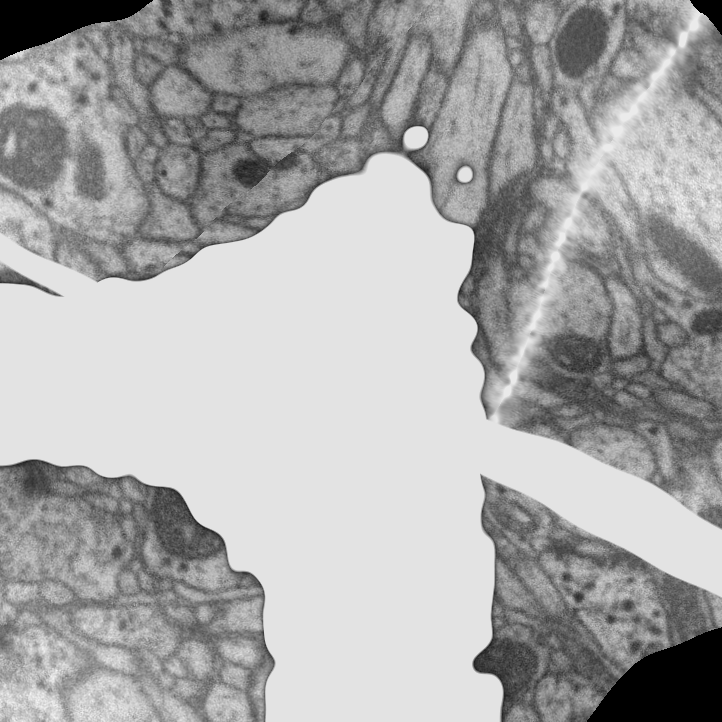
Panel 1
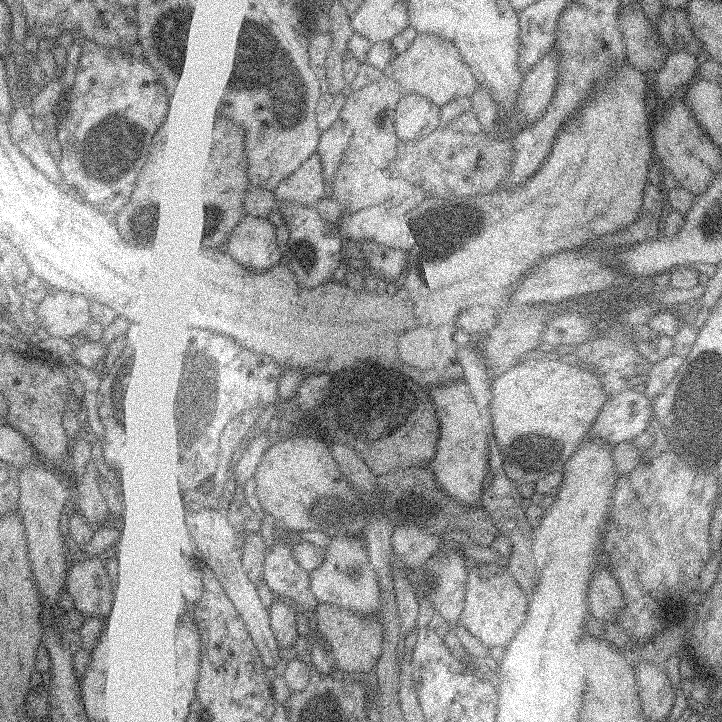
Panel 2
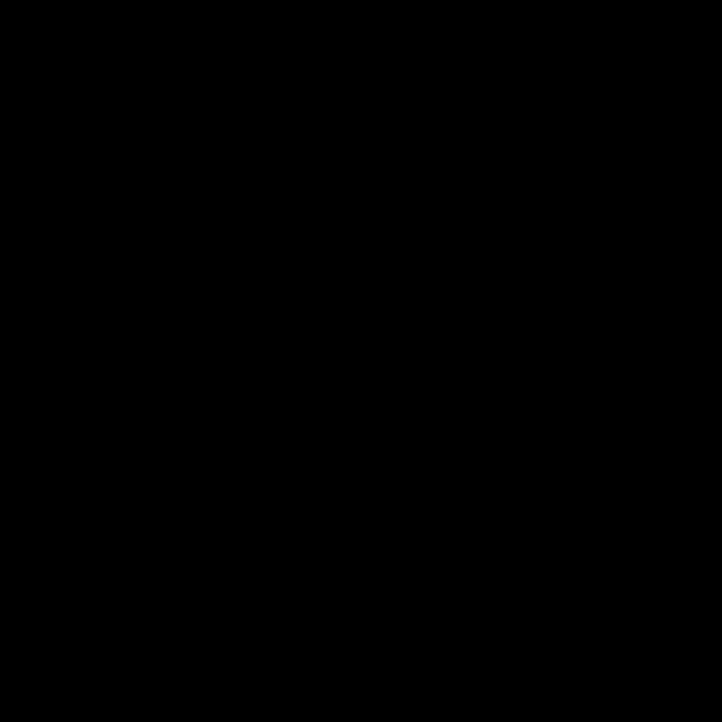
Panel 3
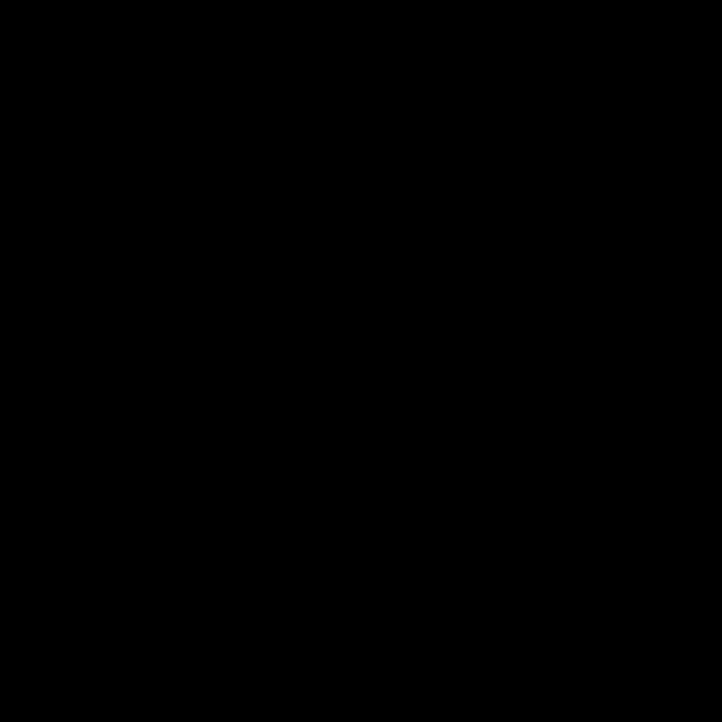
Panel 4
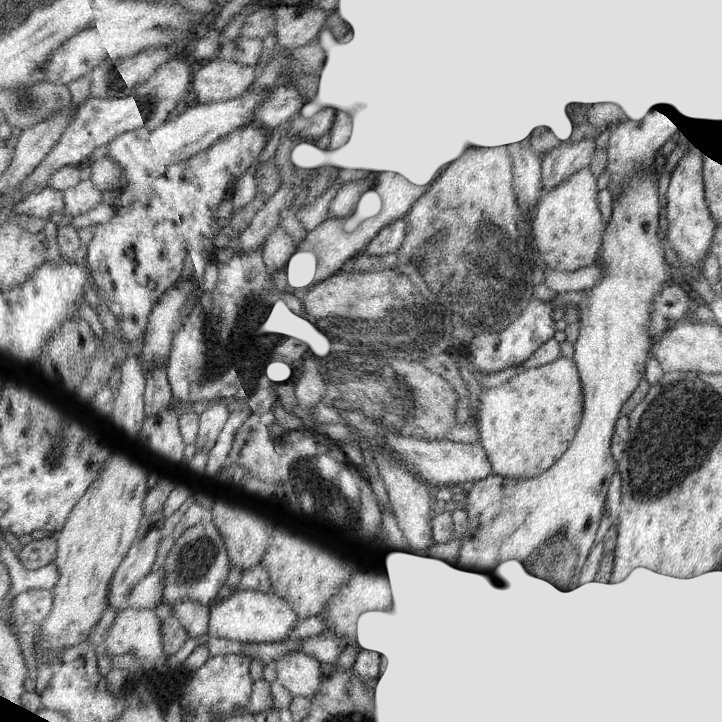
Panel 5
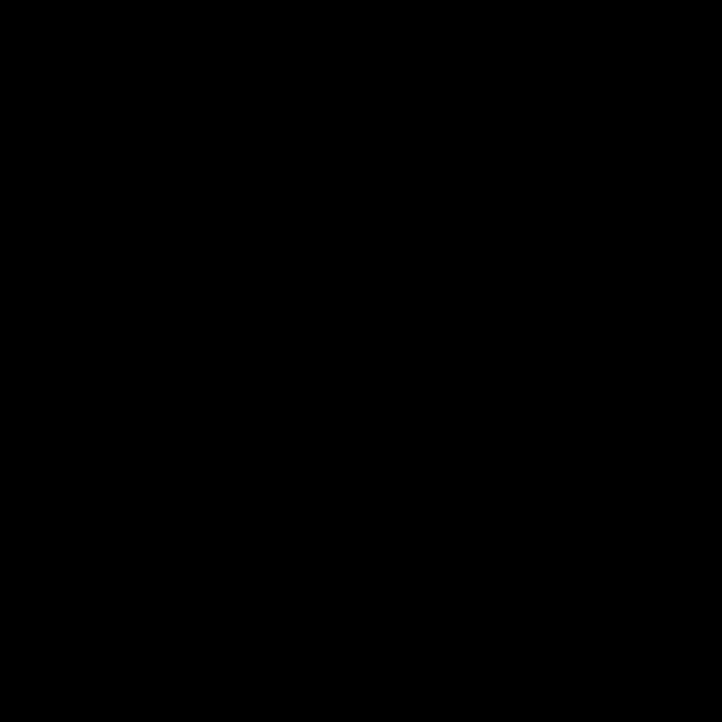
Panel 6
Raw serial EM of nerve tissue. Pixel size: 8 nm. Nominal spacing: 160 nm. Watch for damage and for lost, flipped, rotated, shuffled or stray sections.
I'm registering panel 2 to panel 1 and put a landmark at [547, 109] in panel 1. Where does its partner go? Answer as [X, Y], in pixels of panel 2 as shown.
[675, 259]

